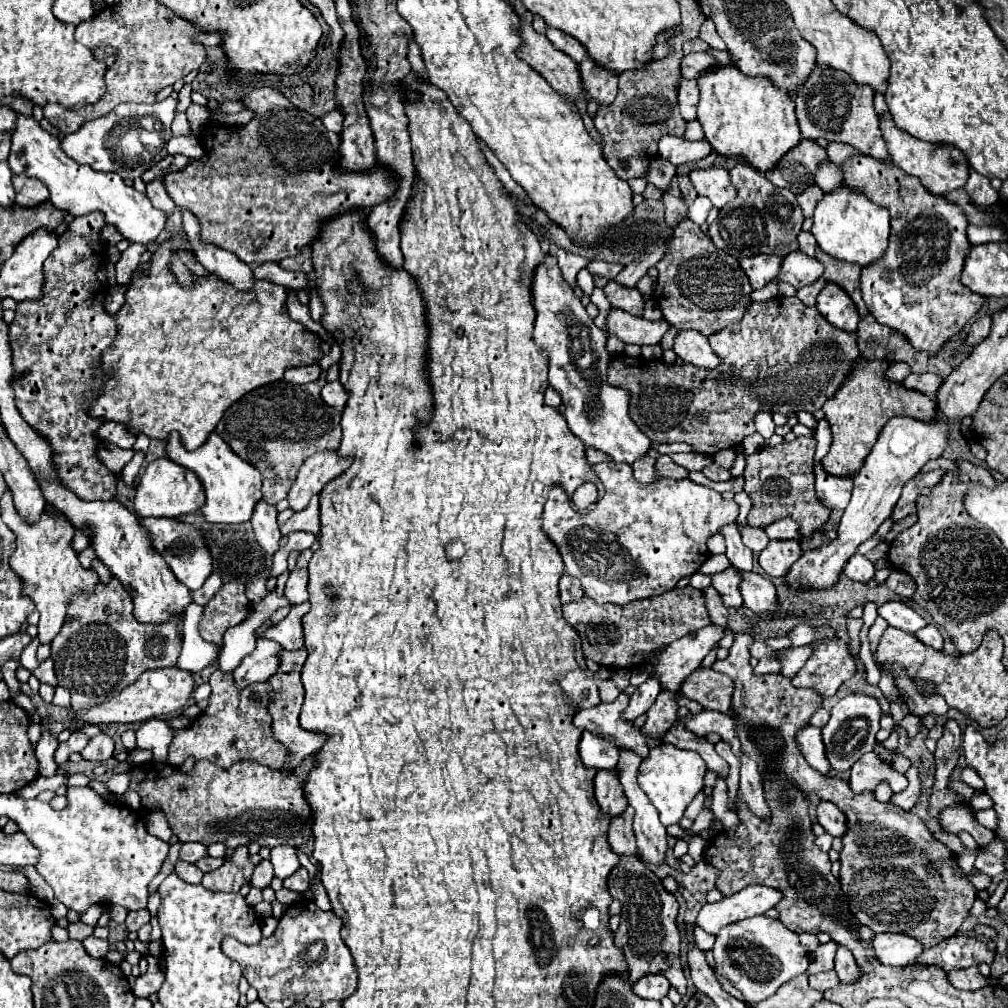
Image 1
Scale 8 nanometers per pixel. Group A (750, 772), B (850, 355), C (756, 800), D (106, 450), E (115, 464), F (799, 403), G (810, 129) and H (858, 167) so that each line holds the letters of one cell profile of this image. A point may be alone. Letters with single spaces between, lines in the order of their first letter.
A C
B F
D E
G
H

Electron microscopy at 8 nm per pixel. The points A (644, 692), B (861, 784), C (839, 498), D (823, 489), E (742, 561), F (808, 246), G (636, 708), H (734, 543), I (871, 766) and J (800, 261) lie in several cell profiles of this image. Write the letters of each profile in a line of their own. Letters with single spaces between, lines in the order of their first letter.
A G
B I
C D
E H
F
J

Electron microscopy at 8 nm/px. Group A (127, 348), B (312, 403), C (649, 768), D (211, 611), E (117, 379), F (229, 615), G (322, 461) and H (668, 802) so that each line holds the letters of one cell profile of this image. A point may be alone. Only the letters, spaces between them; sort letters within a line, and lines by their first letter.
A E
B
C H
D F
G

